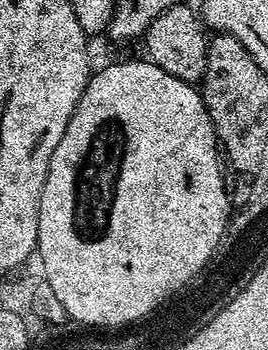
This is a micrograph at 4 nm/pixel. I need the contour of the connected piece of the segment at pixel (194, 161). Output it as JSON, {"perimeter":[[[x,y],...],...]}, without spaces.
{"perimeter":[[[148,59],[121,61],[118,65],[109,65],[106,69],[99,70],[98,73],[96,70],[90,76],[77,110],[67,123],[67,131],[63,131],[63,139],[59,139],[59,147],[55,147],[51,155],[39,203],[36,252],[39,257],[41,253],[41,265],[45,268],[44,280],[51,283],[55,296],[63,302],[70,319],[85,327],[126,325],[137,321],[137,313],[145,313],[154,302],[161,301],[169,290],[181,285],[186,276],[193,273],[195,265],[202,263],[204,257],[209,257],[209,250],[220,243],[231,216],[231,199],[229,203],[229,193],[225,190],[227,177],[221,174],[221,165],[223,169],[217,132],[213,129],[209,112],[205,109],[205,100],[201,98],[196,84],[189,84],[169,75]]]}

